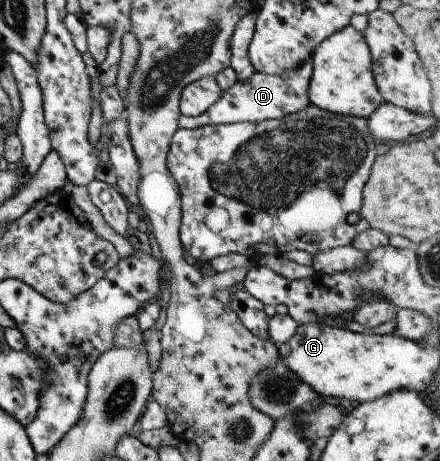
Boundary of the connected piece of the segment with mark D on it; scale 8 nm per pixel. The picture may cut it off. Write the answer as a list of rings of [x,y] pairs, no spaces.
[[[305,60],[293,71],[280,76],[255,72],[247,81],[235,82],[233,86],[222,91],[218,100],[201,115],[180,115],[177,120],[179,128],[197,129],[206,125],[232,124],[235,122],[257,123],[265,120],[281,119],[284,115],[303,109],[308,101],[308,85],[312,74],[312,65]]]

